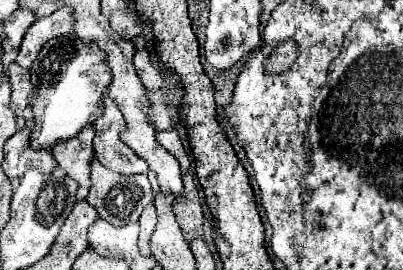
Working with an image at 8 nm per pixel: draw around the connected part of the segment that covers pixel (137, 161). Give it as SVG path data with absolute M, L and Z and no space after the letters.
M104 97L104 113L94 123L94 157L108 169L130 175L130 173L148 173L148 165L140 159L128 145L120 141L120 133L124 131L124 119L118 105Z

